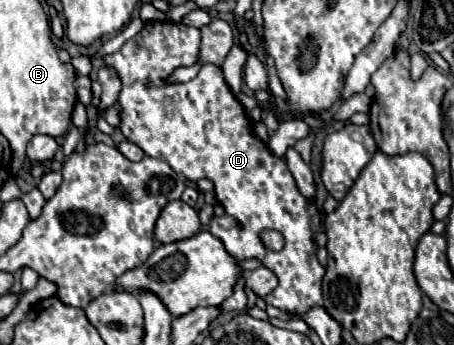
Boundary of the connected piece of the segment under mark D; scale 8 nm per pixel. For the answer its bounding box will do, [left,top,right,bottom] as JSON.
[103,21,325,313]

